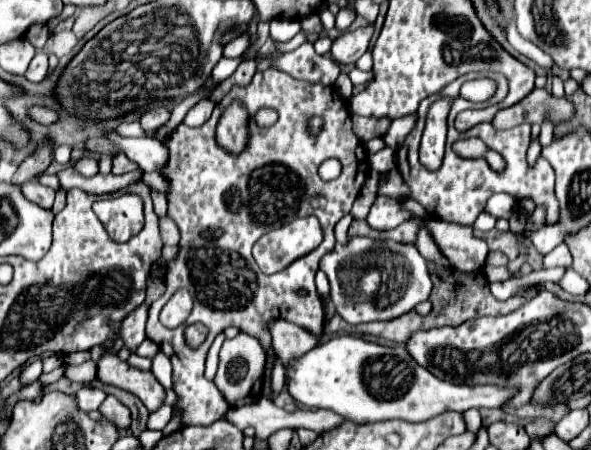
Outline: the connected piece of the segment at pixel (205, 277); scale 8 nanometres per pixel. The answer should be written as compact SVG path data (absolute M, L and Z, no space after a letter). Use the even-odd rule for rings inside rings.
M275 66L267 68L263 72L257 72L253 76L253 82L245 88L239 88L235 85L235 88L215 106L211 118L203 126L189 128L189 126L179 124L173 130L167 146L169 146L169 162L161 174L171 184L169 214L167 216L173 218L181 230L181 252L179 252L177 260L169 262L169 266L167 266L165 296L161 296L161 300L155 300L149 308L151 312L149 312L149 320L147 320L147 338L153 340L159 346L159 350L167 358L171 358L171 362L173 362L173 390L179 394L179 408L183 412L185 426L209 426L229 410L229 404L225 402L225 398L221 396L217 386L203 376L207 350L209 350L211 342L215 340L215 336L223 332L223 328L235 326L241 332L247 332L261 342L261 346L265 348L265 354L267 354L267 364L265 364L265 375L267 376L271 376L275 360L277 360L275 352L269 354L269 348L273 344L273 338L269 332L269 322L287 320L287 322L301 326L303 330L311 332L317 338L323 336L325 310L323 310L323 300L315 288L313 278L315 278L315 272L319 270L321 256L331 252L335 246L335 236L333 236L335 224L345 214L349 214L355 198L361 194L361 190L365 186L365 180L369 174L369 162L367 162L367 150L363 148L361 140L357 140L357 136L351 130L349 110L347 110L345 102L339 98L339 94L333 88L325 88L321 84L305 84L305 82L293 80L289 74L285 74L283 70L279 70ZM235 100L243 104L243 108L249 112L249 116L253 116L261 106L271 106L277 110L279 120L271 128L259 128L251 118L249 142L247 142L245 150L239 154L229 154L229 152L225 152L225 148L221 148L217 144L215 130L217 130L217 122L223 116L225 108L229 108ZM313 116L325 118L323 132L315 134L315 136L309 132L309 118L313 118ZM327 158L337 158L343 164L341 176L337 180L331 180L331 182L323 182L317 174L321 162L325 162ZM307 214L315 214L321 222L321 228L323 228L321 246L315 248L313 252L309 252L307 256L297 258L293 264L289 264L289 268L285 268L281 272L275 272L271 276L263 274L257 268L257 262L253 260L253 254L251 254L253 244L265 232L275 230L275 228L279 228L295 218L307 216ZM179 288L189 290L189 294L193 296L193 310L191 310L189 318L185 320L185 324L181 324L175 330L169 330L159 322L159 312ZM299 288L307 290L305 298L297 296ZM193 322L203 322L209 328L205 346L199 346L199 348L187 346L183 332Z

